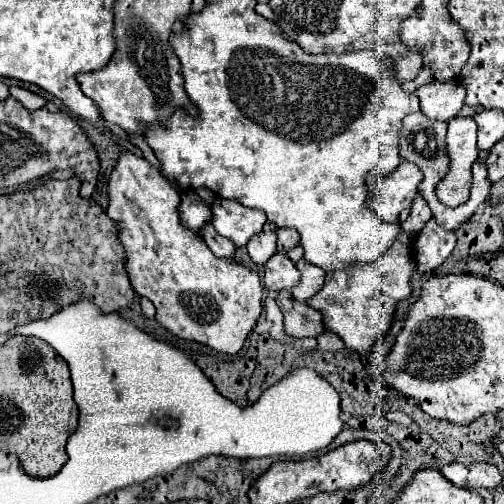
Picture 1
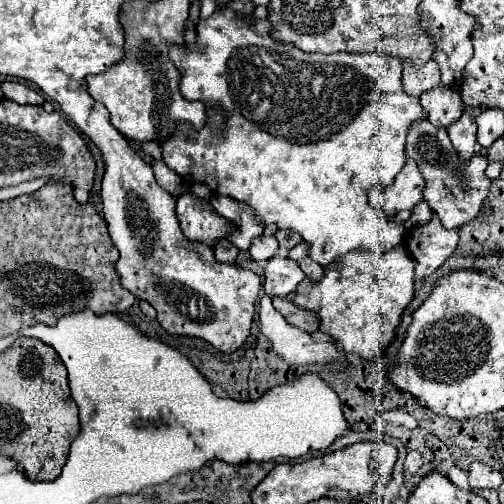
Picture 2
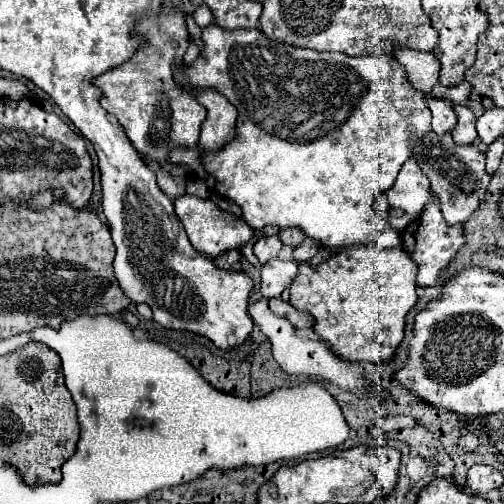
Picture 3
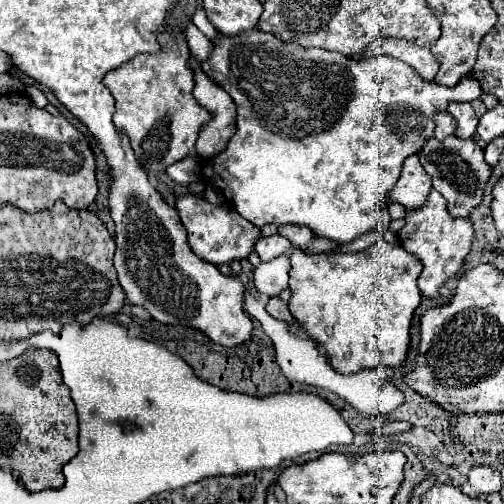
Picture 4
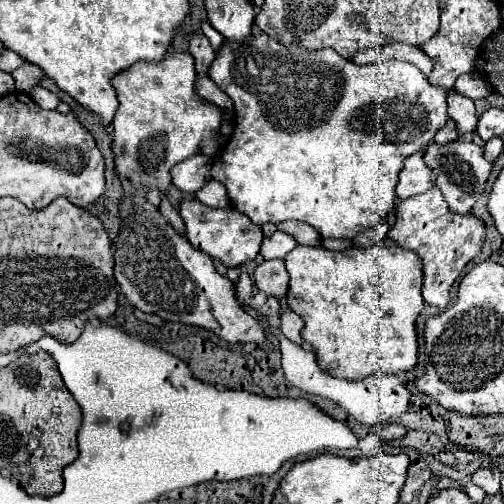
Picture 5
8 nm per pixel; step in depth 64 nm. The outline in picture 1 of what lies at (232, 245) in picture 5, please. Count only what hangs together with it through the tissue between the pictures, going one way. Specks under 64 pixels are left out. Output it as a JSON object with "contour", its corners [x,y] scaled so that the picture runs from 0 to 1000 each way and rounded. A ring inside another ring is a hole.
{"contour":[[[369,377],[369,381],[361,381],[357,429],[361,429],[365,444],[377,456],[397,460],[397,452],[405,448],[405,440],[421,433],[421,421],[417,421],[417,409],[385,377]]]}

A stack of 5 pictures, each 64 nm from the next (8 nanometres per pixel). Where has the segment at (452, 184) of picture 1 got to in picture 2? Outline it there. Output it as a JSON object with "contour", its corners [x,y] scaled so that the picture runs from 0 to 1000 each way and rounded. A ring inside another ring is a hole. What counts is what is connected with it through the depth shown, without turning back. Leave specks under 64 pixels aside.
{"contour":[[[921,222],[905,246],[889,250],[889,270],[913,317],[933,317],[944,306],[944,242],[929,222]]]}

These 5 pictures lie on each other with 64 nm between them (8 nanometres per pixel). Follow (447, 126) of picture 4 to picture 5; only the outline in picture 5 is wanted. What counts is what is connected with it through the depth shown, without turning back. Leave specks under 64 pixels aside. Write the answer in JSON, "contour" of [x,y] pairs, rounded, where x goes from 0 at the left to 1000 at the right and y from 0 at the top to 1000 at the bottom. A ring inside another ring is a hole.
{"contour":[[[897,234],[885,238],[885,246],[865,262],[861,278],[869,286],[885,286],[885,282],[897,282],[897,278],[909,278],[909,258],[905,258],[905,242]]]}

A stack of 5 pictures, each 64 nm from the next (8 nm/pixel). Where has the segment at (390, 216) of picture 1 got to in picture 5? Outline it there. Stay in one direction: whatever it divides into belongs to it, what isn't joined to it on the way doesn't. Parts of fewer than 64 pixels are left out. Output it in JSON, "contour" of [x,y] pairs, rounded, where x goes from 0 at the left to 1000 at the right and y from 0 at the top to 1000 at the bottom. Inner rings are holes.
{"contour":[[[817,306],[810,310],[810,317],[802,321],[802,333],[794,341],[794,357],[786,369],[786,389],[794,397],[817,393],[825,385],[837,385],[845,377],[853,377],[861,369],[861,341],[841,325],[837,306]]]}

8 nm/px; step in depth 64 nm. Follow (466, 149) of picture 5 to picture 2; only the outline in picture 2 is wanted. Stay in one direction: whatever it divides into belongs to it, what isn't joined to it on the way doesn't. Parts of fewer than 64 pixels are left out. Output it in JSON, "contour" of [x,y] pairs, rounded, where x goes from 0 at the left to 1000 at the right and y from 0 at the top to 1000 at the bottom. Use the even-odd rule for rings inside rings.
{"contour":[[[825,238],[825,246],[817,246],[817,254],[810,258],[806,310],[829,325],[845,357],[841,397],[865,421],[881,452],[889,456],[913,452],[917,444],[944,433],[956,409],[956,397],[964,393],[968,373],[972,373],[972,353],[960,345],[964,337],[960,310],[944,306],[929,325],[917,321],[885,266],[885,254],[865,254],[849,238]]]}

